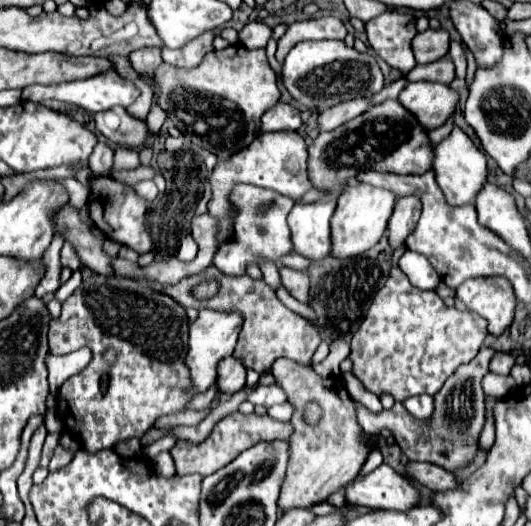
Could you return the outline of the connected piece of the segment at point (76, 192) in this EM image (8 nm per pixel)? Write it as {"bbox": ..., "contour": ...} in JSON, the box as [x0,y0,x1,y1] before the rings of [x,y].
{"bbox":[59,178,89,208],"contour":[[[65,178],[65,180],[59,180],[67,192],[71,194],[71,204],[75,208],[83,208],[87,206],[87,198],[89,198],[89,188],[85,188],[83,184],[79,184],[75,178]]]}

